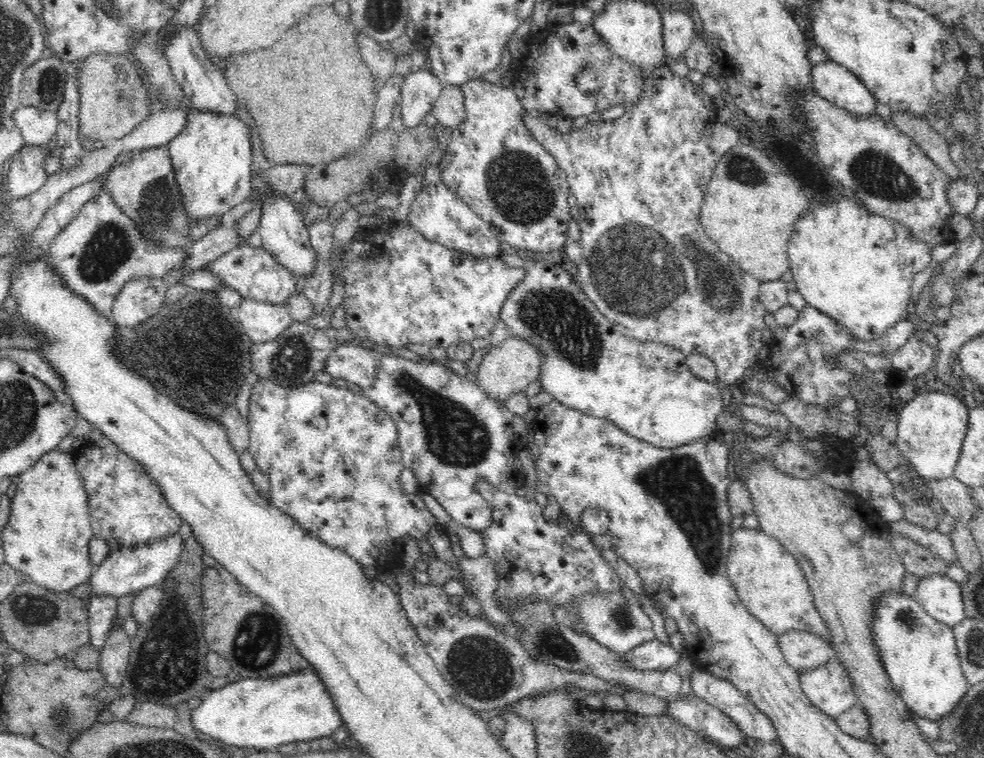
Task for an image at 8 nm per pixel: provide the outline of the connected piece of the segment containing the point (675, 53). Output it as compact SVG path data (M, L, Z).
M679 6L662 12L661 19L665 56L681 58L696 36L694 22L686 9L680 10Z

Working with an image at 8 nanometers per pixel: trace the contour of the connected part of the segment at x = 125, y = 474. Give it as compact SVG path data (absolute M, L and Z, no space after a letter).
M106 438L98 442L86 442L84 448L86 448L86 452L82 456L76 456L74 465L80 473L89 498L94 537L104 539L110 549L119 549L120 547L148 545L164 538L164 536L178 532L182 519L176 511L168 506L160 487L149 477L149 474L137 460L124 454L110 439Z

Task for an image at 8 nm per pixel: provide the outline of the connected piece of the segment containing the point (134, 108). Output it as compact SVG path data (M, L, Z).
M98 53L91 54L81 61L78 70L78 92L79 102L79 133L86 136L88 140L96 142L100 140L104 144L115 141L124 136L128 136L130 132L134 132L148 116L153 112L152 104L148 97L148 90L142 83L142 75L138 72L136 63L130 61L127 56L120 54Z

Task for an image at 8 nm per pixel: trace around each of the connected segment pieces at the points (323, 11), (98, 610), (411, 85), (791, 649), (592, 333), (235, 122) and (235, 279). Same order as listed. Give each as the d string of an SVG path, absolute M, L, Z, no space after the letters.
M332 6L330 8L312 8L312 12L308 12L300 22L292 24L292 28L282 36L282 40L278 40L274 46L270 48L262 48L262 50L254 50L254 52L246 52L246 54L230 55L221 63L224 66L224 75L226 75L227 83L230 85L232 92L237 96L237 102L242 103L248 112L254 118L256 130L261 140L261 146L265 153L266 159L272 165L290 165L290 164L316 164L316 162L336 160L336 157L346 156L353 148L362 147L364 141L370 136L371 124L374 120L373 110L377 101L376 88L374 87L375 76L370 72L371 68L363 61L359 46L356 44L355 27L348 19L342 15L338 16Z
M94 596L89 599L89 638L88 645L101 651L108 641L109 632L117 616L119 598L115 596Z
M421 63L418 69L409 72L404 77L404 82L401 88L401 100L398 102L401 108L401 117L404 125L408 128L414 128L423 121L424 116L430 113L432 107L443 89L442 81Z
M789 630L777 637L786 663L798 673L820 667L835 656L831 644L811 632Z
M524 258L523 269L525 270L524 278L516 284L516 286L508 294L508 300L502 306L502 312L499 318L506 324L509 336L515 336L522 340L527 340L533 344L541 354L543 361L540 367L538 379L540 386L544 392L552 394L553 399L575 408L580 412L588 413L598 418L613 422L620 430L627 432L630 436L635 436L636 439L647 444L652 444L658 448L677 448L684 444L691 444L700 439L705 439L706 436L712 433L724 433L720 426L721 420L725 415L726 409L722 406L722 396L718 385L707 380L700 380L690 372L688 365L681 350L668 346L667 344L658 344L652 341L641 341L636 338L624 336L622 333L614 330L612 323L601 313L598 308L589 300L588 296L583 291L583 288L577 282L575 277L572 277L558 262L547 260L534 260L534 258Z
M191 108L188 124L168 144L184 211L191 222L200 223L251 199L252 142L250 129L236 114L200 112Z
M248 244L233 248L230 252L224 253L204 268L217 276L223 284L237 290L243 299L253 299L270 304L285 305L288 297L298 294L298 282L294 273L282 266L276 257L264 247L254 247Z

